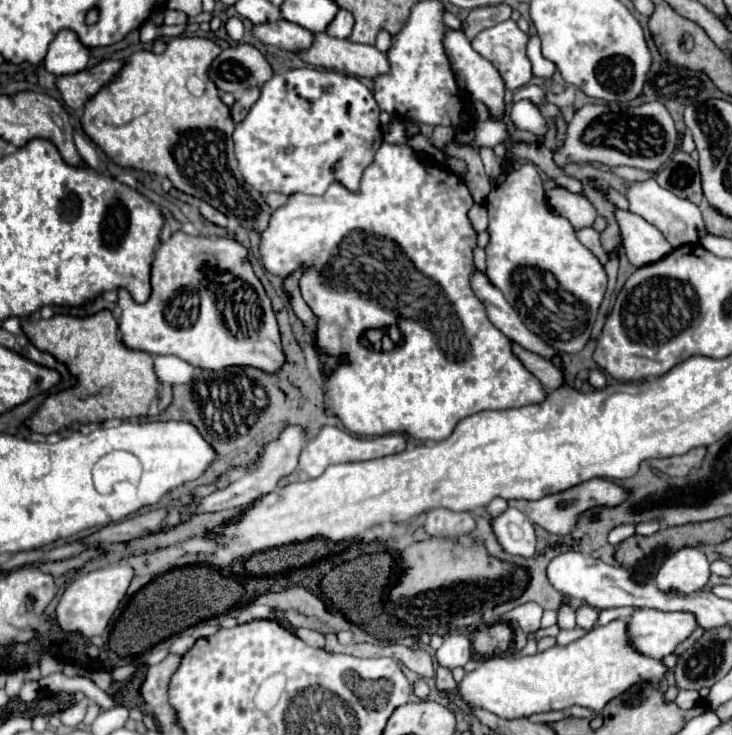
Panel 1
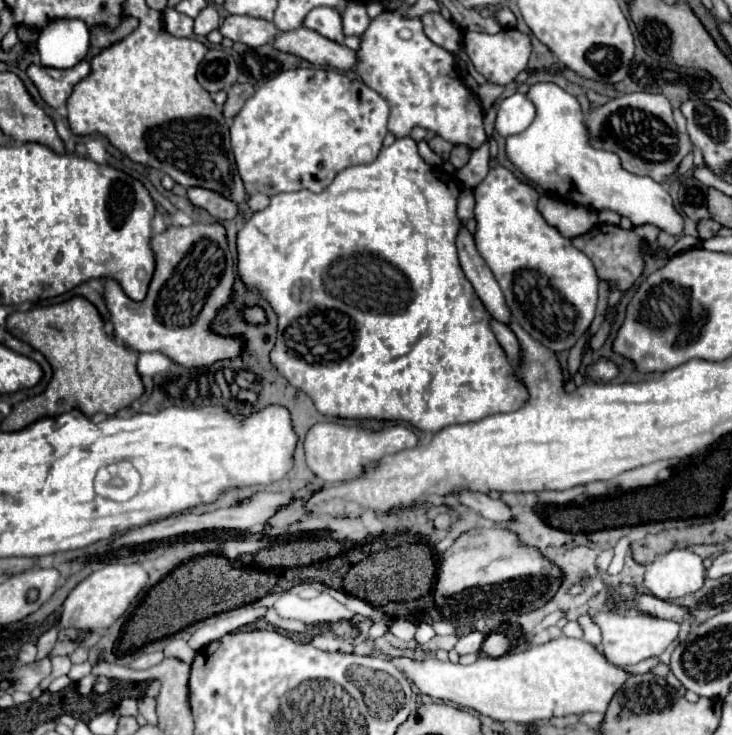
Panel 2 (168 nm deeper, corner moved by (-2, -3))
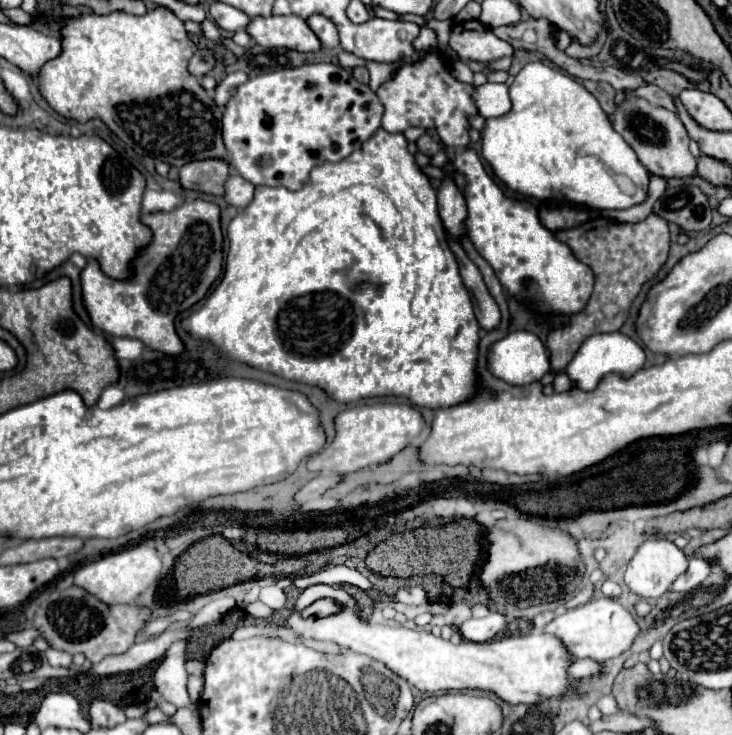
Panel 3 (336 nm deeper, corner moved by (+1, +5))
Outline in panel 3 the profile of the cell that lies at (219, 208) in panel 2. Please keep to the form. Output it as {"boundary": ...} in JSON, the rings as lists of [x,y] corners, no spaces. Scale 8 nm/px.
{"boundary":[[[194,160],[180,168],[182,188],[192,188],[216,196],[224,196],[226,178],[228,178],[226,160]]]}

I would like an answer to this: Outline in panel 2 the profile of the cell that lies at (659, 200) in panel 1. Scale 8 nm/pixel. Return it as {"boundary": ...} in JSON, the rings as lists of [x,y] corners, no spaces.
{"boundary":[[[549,82],[533,84],[527,96],[535,104],[537,116],[525,132],[507,138],[507,156],[527,180],[541,184],[545,192],[553,194],[557,190],[553,188],[553,178],[559,178],[563,188],[557,192],[567,200],[591,206],[593,210],[615,210],[629,218],[633,226],[653,224],[671,236],[683,234],[683,216],[675,210],[673,200],[663,184],[651,180],[649,176],[637,176],[623,170],[613,152],[595,150],[589,146],[587,126],[575,96]]]}

